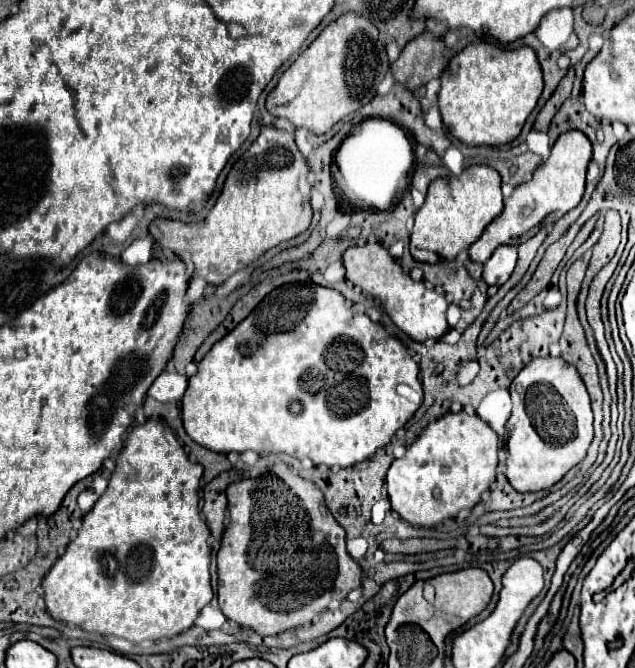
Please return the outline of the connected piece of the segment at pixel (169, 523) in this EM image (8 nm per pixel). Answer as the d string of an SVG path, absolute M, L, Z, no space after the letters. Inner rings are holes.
M149 418L145 424L135 424L115 464L105 494L99 496L93 510L83 516L83 524L69 542L67 552L57 558L43 578L41 586L47 612L55 620L75 624L85 632L111 634L129 642L173 638L191 628L201 608L213 598L209 578L211 548L207 544L211 532L199 516L199 482L203 466L187 458L175 434L161 418ZM133 472L137 478L127 480Z

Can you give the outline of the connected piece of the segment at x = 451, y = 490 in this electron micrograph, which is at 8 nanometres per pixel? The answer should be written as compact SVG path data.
M447 412L423 428L401 460L393 460L385 478L393 510L413 526L435 526L461 510L471 510L495 482L497 452L495 430L477 414Z

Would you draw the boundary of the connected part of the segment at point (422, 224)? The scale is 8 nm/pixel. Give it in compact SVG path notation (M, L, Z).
M473 164L459 176L437 178L429 184L425 204L417 210L411 230L411 256L419 262L441 262L455 258L463 248L469 248L481 232L503 212L501 176L487 164Z

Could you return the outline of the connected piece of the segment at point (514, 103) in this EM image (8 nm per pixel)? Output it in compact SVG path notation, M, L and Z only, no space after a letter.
M477 42L465 46L449 60L449 66L441 76L439 110L443 124L463 144L467 146L507 144L519 136L527 116L535 110L541 92L543 92L543 70L539 66L539 58L535 58L535 50L531 50L529 46L521 46L517 50L503 50L491 42Z

